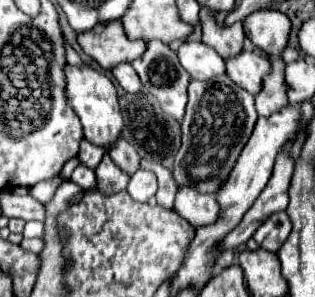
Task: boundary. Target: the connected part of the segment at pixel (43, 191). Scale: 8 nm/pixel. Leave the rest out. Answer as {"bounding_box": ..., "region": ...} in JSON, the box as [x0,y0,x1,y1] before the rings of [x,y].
{"bounding_box":[29,176,63,202],"region":[[[55,176],[55,178],[51,178],[51,180],[45,180],[45,182],[39,182],[39,184],[35,184],[35,186],[31,186],[29,188],[29,194],[35,198],[35,200],[39,200],[39,202],[49,202],[49,198],[53,198],[53,194],[55,194],[55,190],[57,190],[57,186],[63,182],[63,178],[61,176]]]}

